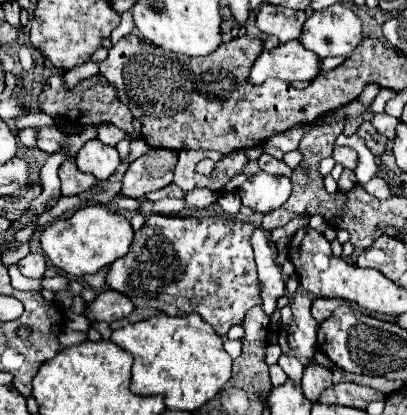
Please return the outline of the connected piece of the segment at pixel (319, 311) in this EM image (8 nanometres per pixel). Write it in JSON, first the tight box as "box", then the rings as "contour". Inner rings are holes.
{"box":[313,298,347,322],"contour":[[[315,298],[313,300],[313,318],[317,322],[323,322],[331,316],[331,310],[341,306],[341,304],[347,304],[345,300],[327,300],[327,298]]]}

